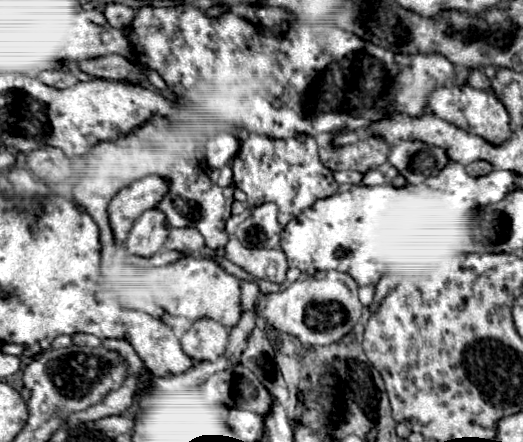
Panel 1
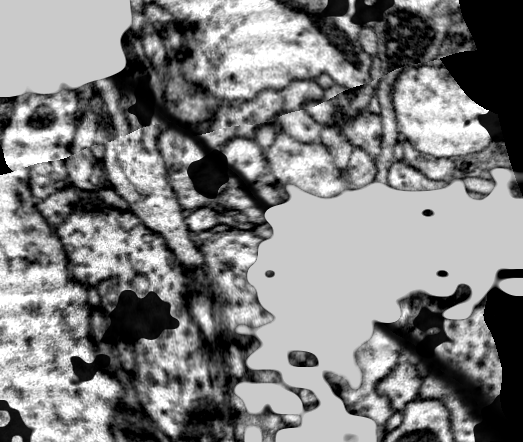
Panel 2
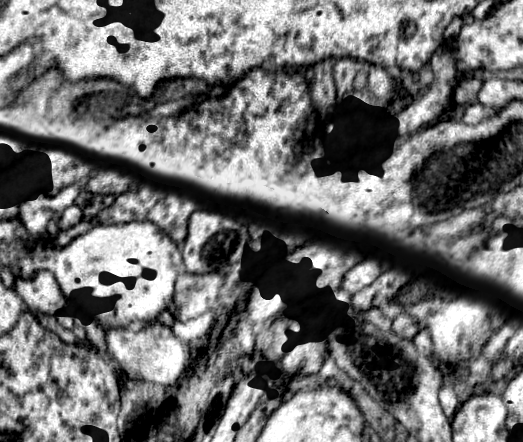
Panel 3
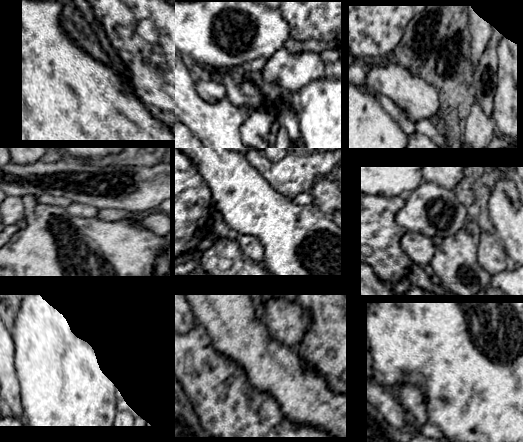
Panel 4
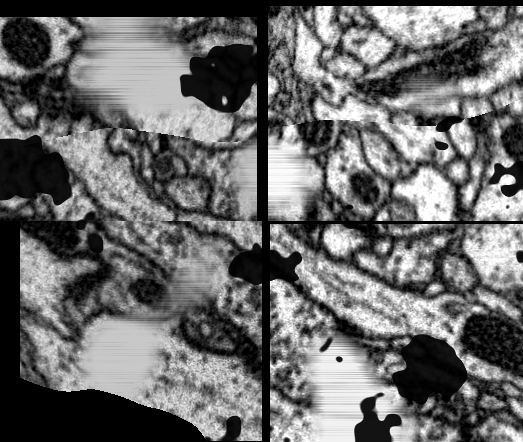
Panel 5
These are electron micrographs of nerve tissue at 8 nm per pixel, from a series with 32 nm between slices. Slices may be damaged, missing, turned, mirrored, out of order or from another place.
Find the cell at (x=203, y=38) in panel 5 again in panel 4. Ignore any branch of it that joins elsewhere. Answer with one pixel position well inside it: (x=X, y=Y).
(x=416, y=98)

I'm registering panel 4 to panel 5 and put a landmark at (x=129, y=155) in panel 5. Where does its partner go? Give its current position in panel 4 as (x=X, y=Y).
(x=257, y=147)

